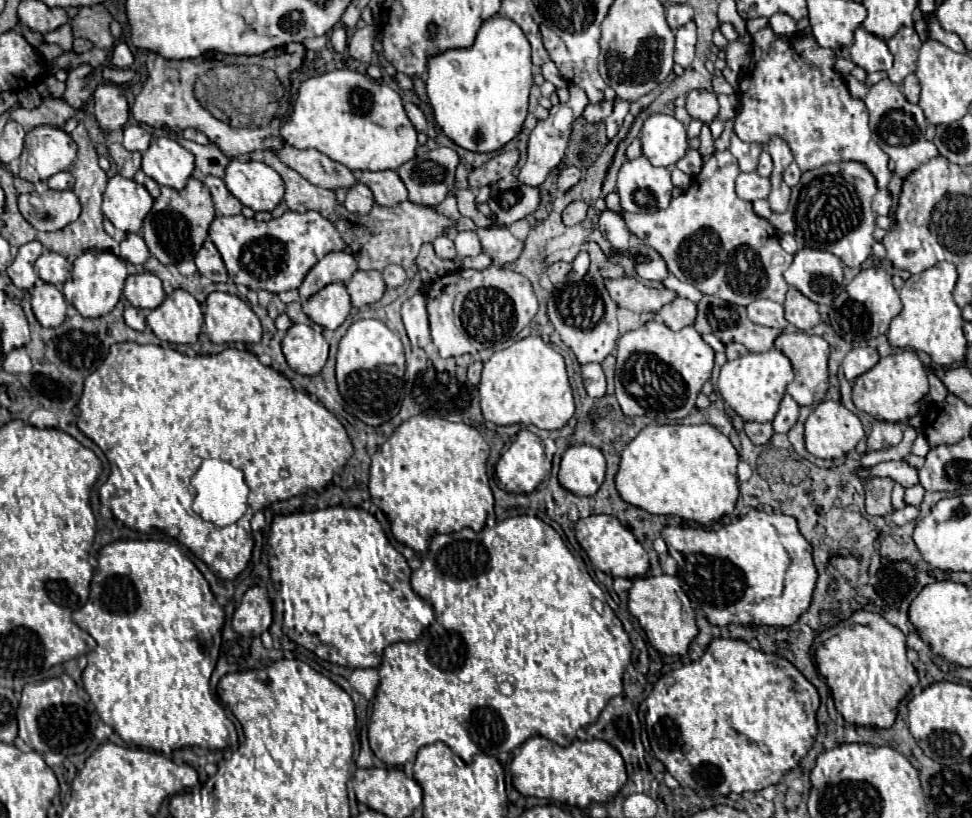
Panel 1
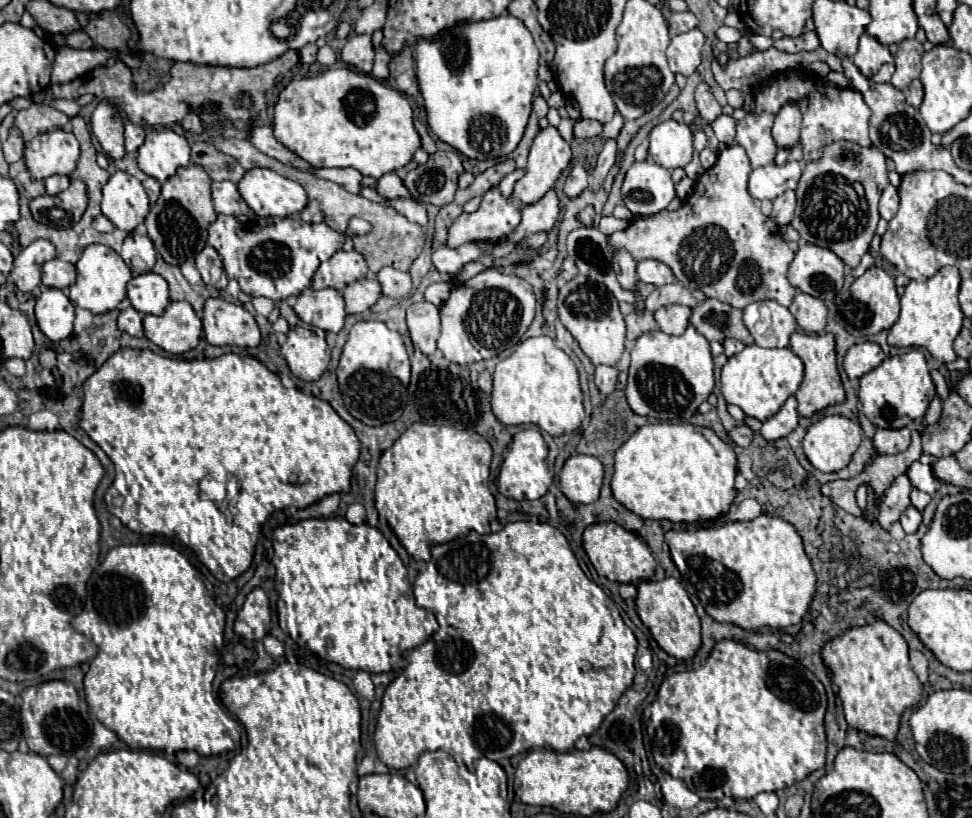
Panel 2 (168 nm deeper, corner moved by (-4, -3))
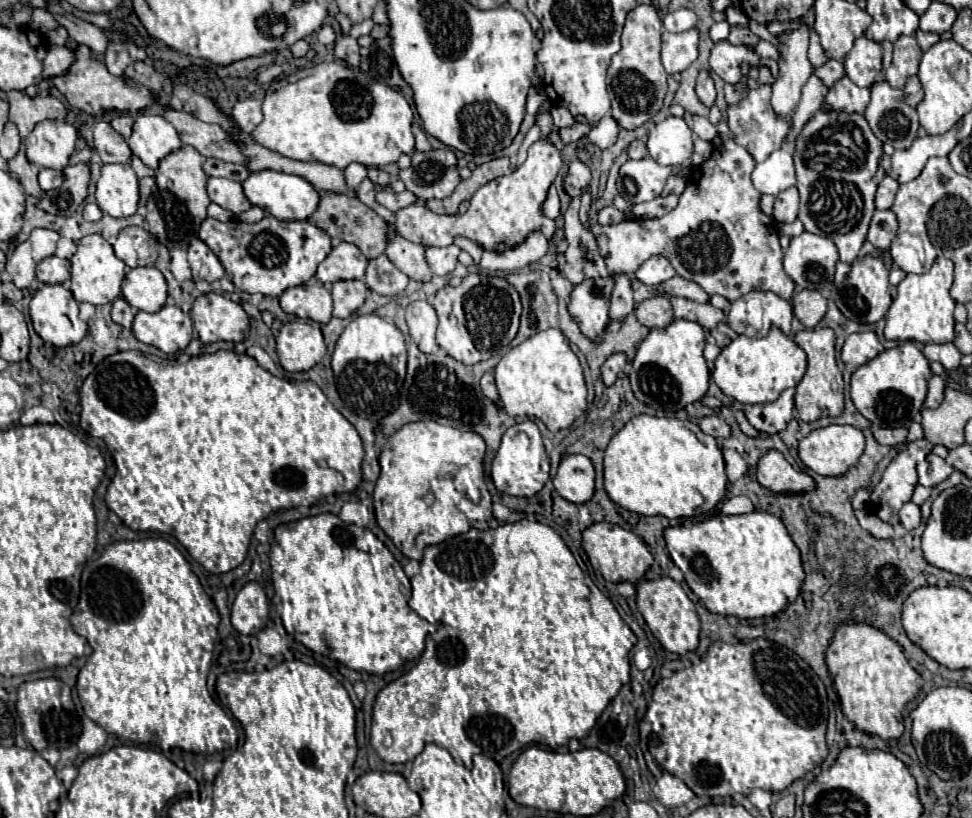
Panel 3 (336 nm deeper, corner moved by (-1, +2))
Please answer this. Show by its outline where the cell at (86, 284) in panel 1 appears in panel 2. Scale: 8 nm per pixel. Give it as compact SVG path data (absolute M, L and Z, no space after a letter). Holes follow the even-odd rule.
M93 243L93 245L85 247L85 251L79 257L75 267L77 267L77 281L75 281L75 285L69 287L69 299L75 307L87 309L93 315L101 315L101 313L113 311L127 297L125 285L131 279L131 269L125 265L125 261L113 249Z

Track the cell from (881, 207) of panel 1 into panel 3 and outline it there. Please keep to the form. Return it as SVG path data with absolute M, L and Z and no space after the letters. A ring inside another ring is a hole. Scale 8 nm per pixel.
M886 176L880 186L878 186L878 192L876 192L876 208L878 210L888 210L892 204L894 204L894 196L896 196L896 190L898 190L898 182L890 176Z

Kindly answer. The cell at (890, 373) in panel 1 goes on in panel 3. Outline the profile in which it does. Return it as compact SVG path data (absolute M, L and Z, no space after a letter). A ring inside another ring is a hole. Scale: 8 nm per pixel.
M904 342L896 348L884 350L870 362L856 368L850 378L850 396L858 412L868 418L874 426L880 428L900 428L910 426L910 422L920 414L924 398L926 398L926 384L932 376L928 360L916 348L914 342Z

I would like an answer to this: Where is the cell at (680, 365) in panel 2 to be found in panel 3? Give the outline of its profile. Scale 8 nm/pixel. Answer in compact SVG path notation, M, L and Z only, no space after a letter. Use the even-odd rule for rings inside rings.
M674 320L668 328L650 330L648 338L640 342L630 364L630 384L634 396L660 414L674 414L686 404L700 400L708 390L710 370L702 356L704 330L696 322Z

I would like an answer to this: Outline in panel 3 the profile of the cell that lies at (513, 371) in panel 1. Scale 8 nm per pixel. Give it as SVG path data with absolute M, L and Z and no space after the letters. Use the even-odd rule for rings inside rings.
M548 328L512 348L496 366L496 386L506 414L538 418L550 432L570 428L586 410L586 382L578 356L560 328Z

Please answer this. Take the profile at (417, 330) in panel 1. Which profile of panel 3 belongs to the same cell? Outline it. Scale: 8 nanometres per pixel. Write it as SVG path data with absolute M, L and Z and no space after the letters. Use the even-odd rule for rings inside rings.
M426 300L410 302L406 308L406 322L410 328L410 336L416 342L420 352L436 354L440 350L440 346L436 342L438 316L430 302L426 302Z

